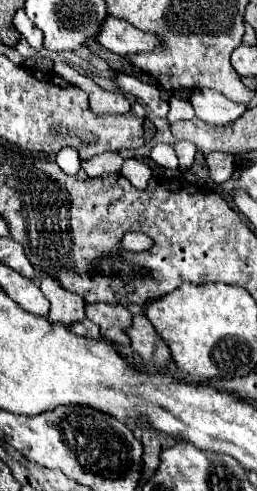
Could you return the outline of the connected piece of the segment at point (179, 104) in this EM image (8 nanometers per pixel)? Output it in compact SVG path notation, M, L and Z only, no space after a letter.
M170 98L170 112L168 112L168 122L176 122L179 120L190 120L194 118L194 110L192 104L188 100L182 98Z

